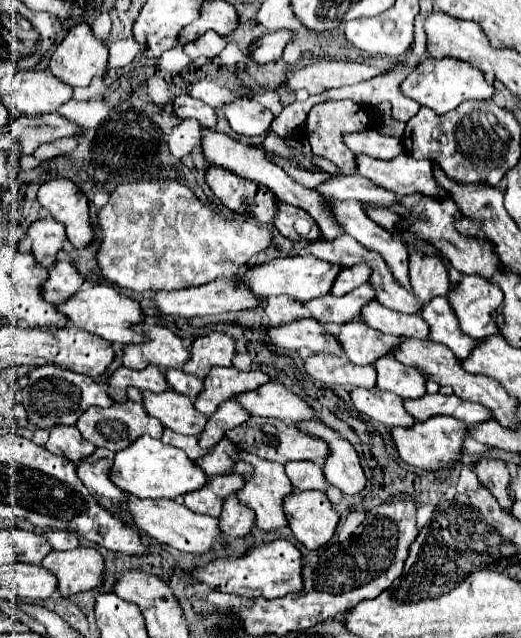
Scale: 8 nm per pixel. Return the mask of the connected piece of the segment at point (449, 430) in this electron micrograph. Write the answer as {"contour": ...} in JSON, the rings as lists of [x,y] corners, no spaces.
{"contour":[[[434,416],[426,422],[416,422],[412,428],[392,428],[392,438],[398,448],[400,458],[414,468],[438,472],[448,470],[452,464],[462,460],[464,438],[468,436],[468,424],[452,416]]]}

